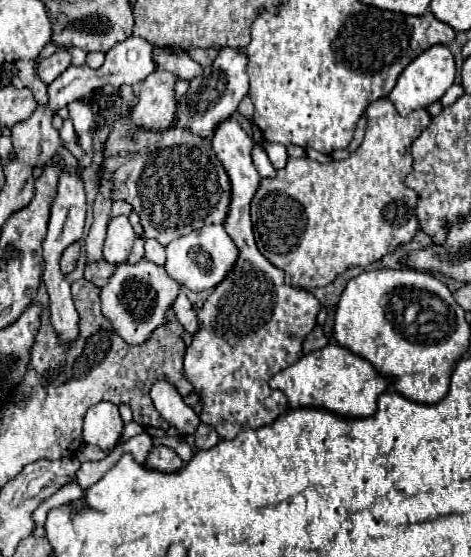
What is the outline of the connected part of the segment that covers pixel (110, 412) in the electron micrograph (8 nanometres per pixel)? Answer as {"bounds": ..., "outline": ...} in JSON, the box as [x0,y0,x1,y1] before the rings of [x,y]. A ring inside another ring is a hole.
{"bounds":[83,402,123,450],"outline":[[[111,402],[93,404],[83,422],[83,438],[87,444],[95,444],[101,450],[113,450],[119,442],[123,420],[119,408]]]}

